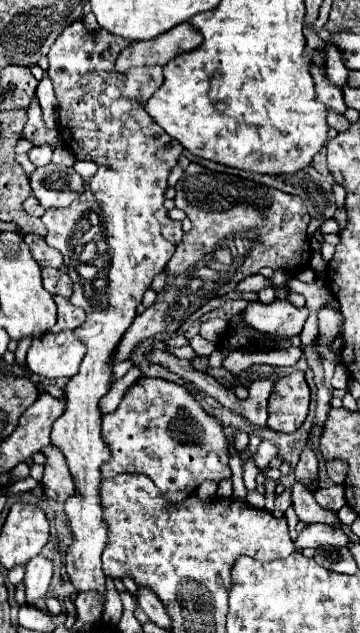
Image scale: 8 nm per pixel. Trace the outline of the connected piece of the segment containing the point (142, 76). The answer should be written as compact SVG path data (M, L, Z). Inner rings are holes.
M78 19L70 27L66 27L60 37L54 41L48 57L50 67L48 75L54 83L54 93L58 101L58 131L62 141L70 147L70 151L76 155L76 159L86 159L98 163L98 173L94 179L84 183L84 193L70 203L66 209L48 209L42 221L46 223L48 235L46 243L50 247L56 247L64 255L64 263L68 265L68 275L72 277L74 291L70 297L70 303L82 307L86 311L86 321L74 331L74 335L88 347L86 357L80 363L78 373L70 379L66 385L66 397L68 407L62 417L56 419L52 427L52 445L62 451L66 457L66 463L70 467L76 493L72 499L66 501L64 511L68 515L68 527L74 537L72 545L66 551L66 571L70 575L70 581L74 583L76 591L104 591L106 575L102 571L102 551L108 545L108 525L104 523L104 507L100 503L100 467L106 463L106 459L112 457L108 451L108 443L104 443L102 431L100 431L100 411L98 401L108 393L110 389L110 377L112 369L108 367L108 359L112 351L116 349L116 343L122 339L126 329L132 325L136 317L136 307L142 301L142 295L150 289L152 279L164 271L166 263L172 259L174 249L178 241L182 239L182 223L168 217L168 211L164 209L164 191L168 187L168 175L178 165L180 155L184 153L184 147L176 139L172 139L160 125L156 125L148 113L144 111L144 103L156 93L156 89L162 85L162 67L136 67L128 71L126 75L112 69L112 45L128 45L126 39L120 39L108 31L98 31L94 37L88 35L84 23ZM94 241L96 249L102 257L102 267L98 269L94 279L84 279L78 273L80 265L80 253L84 251L84 245Z

